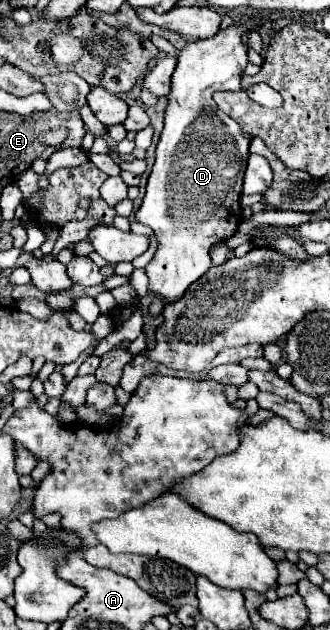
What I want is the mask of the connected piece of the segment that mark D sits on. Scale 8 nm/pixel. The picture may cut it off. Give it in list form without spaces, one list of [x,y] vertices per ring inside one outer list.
[[[244,17],[242,23],[230,25],[228,29],[218,31],[210,39],[198,39],[194,43],[188,43],[186,49],[182,49],[178,55],[178,65],[172,75],[172,89],[166,97],[168,105],[164,111],[164,131],[156,147],[156,163],[146,185],[142,207],[136,211],[136,219],[148,225],[158,239],[156,255],[144,269],[150,279],[148,291],[160,295],[166,303],[180,299],[182,293],[210,269],[212,263],[208,259],[208,247],[212,247],[212,243],[222,243],[226,237],[230,237],[236,231],[238,221],[242,219],[238,199],[242,191],[242,177],[246,171],[250,139],[244,137],[240,125],[232,117],[218,109],[212,95],[217,91],[240,90],[240,79],[248,65],[248,47],[244,45],[242,37],[256,29],[256,25],[258,21]]]

